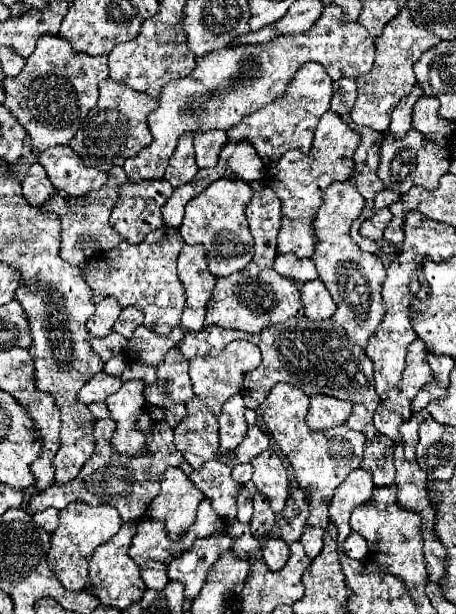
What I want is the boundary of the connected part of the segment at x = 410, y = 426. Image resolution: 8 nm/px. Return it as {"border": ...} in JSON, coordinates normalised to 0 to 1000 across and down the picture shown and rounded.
{"border":[[[921,668],[917,674],[904,674],[899,684],[890,684],[877,697],[877,707],[882,707],[882,717],[886,717],[886,726],[890,726],[890,746],[899,752],[912,749],[912,726],[917,726],[917,694],[925,691],[925,684],[943,681],[943,671],[939,668]]]}

